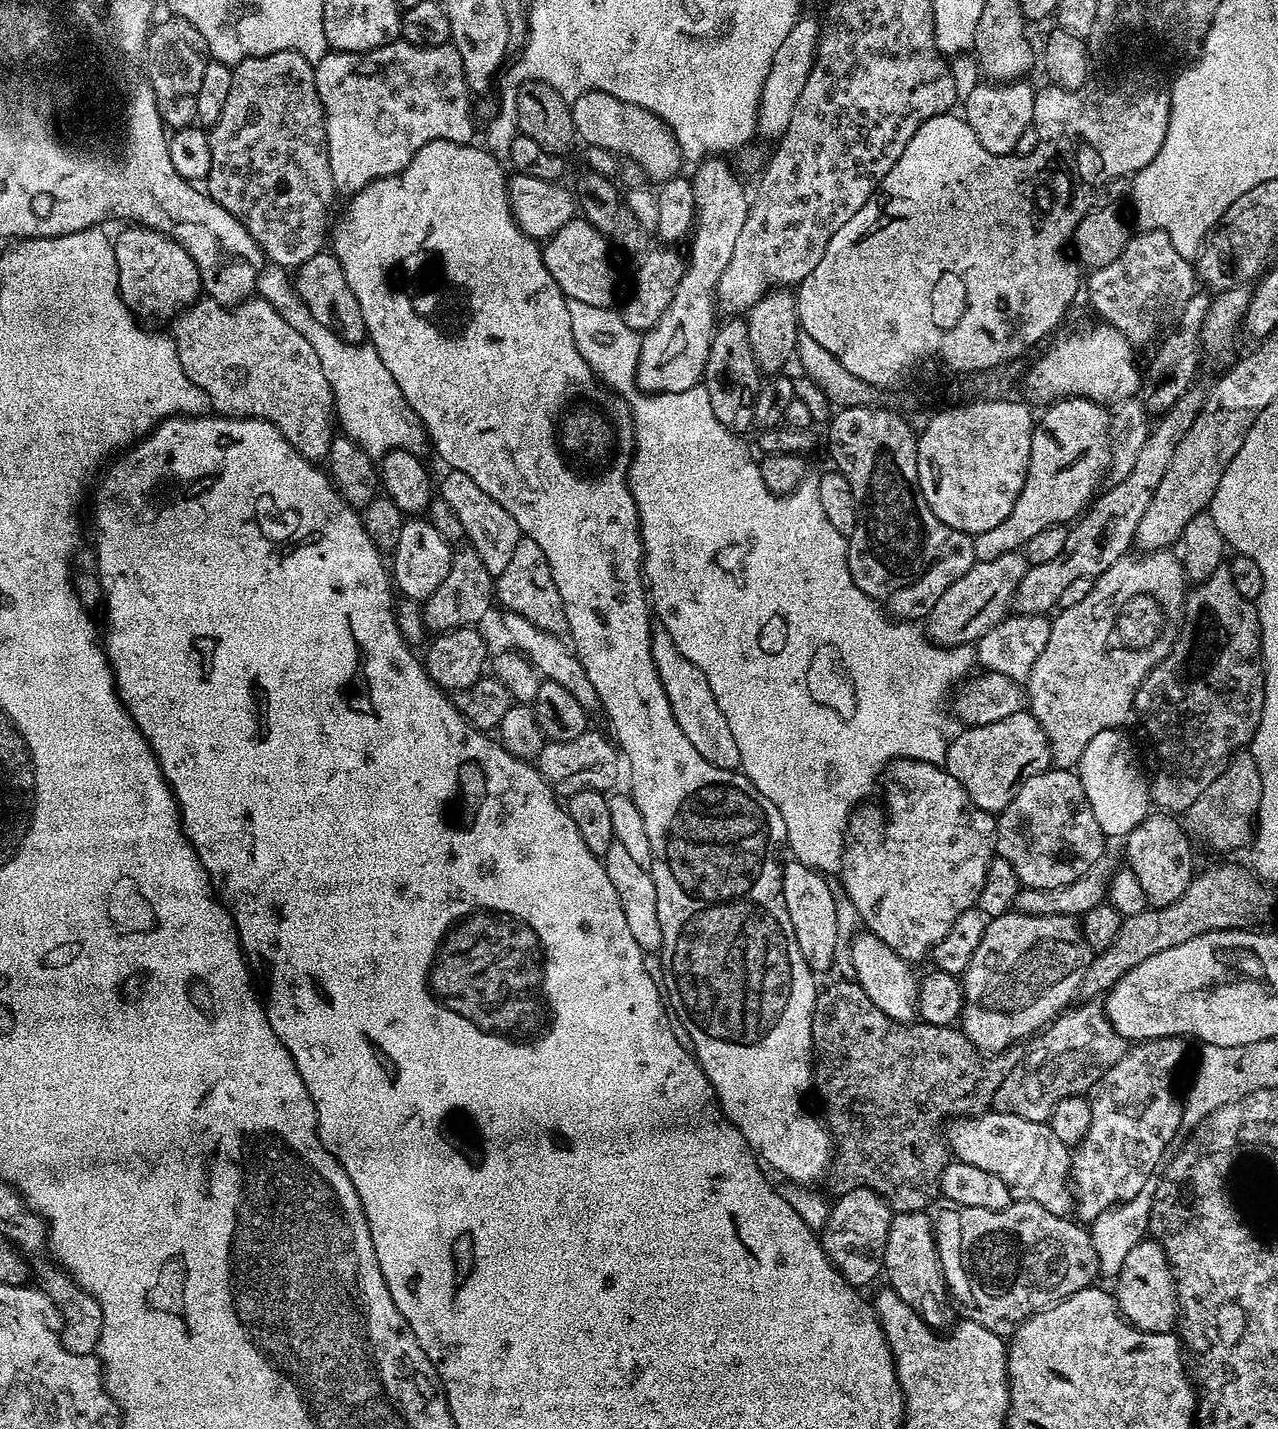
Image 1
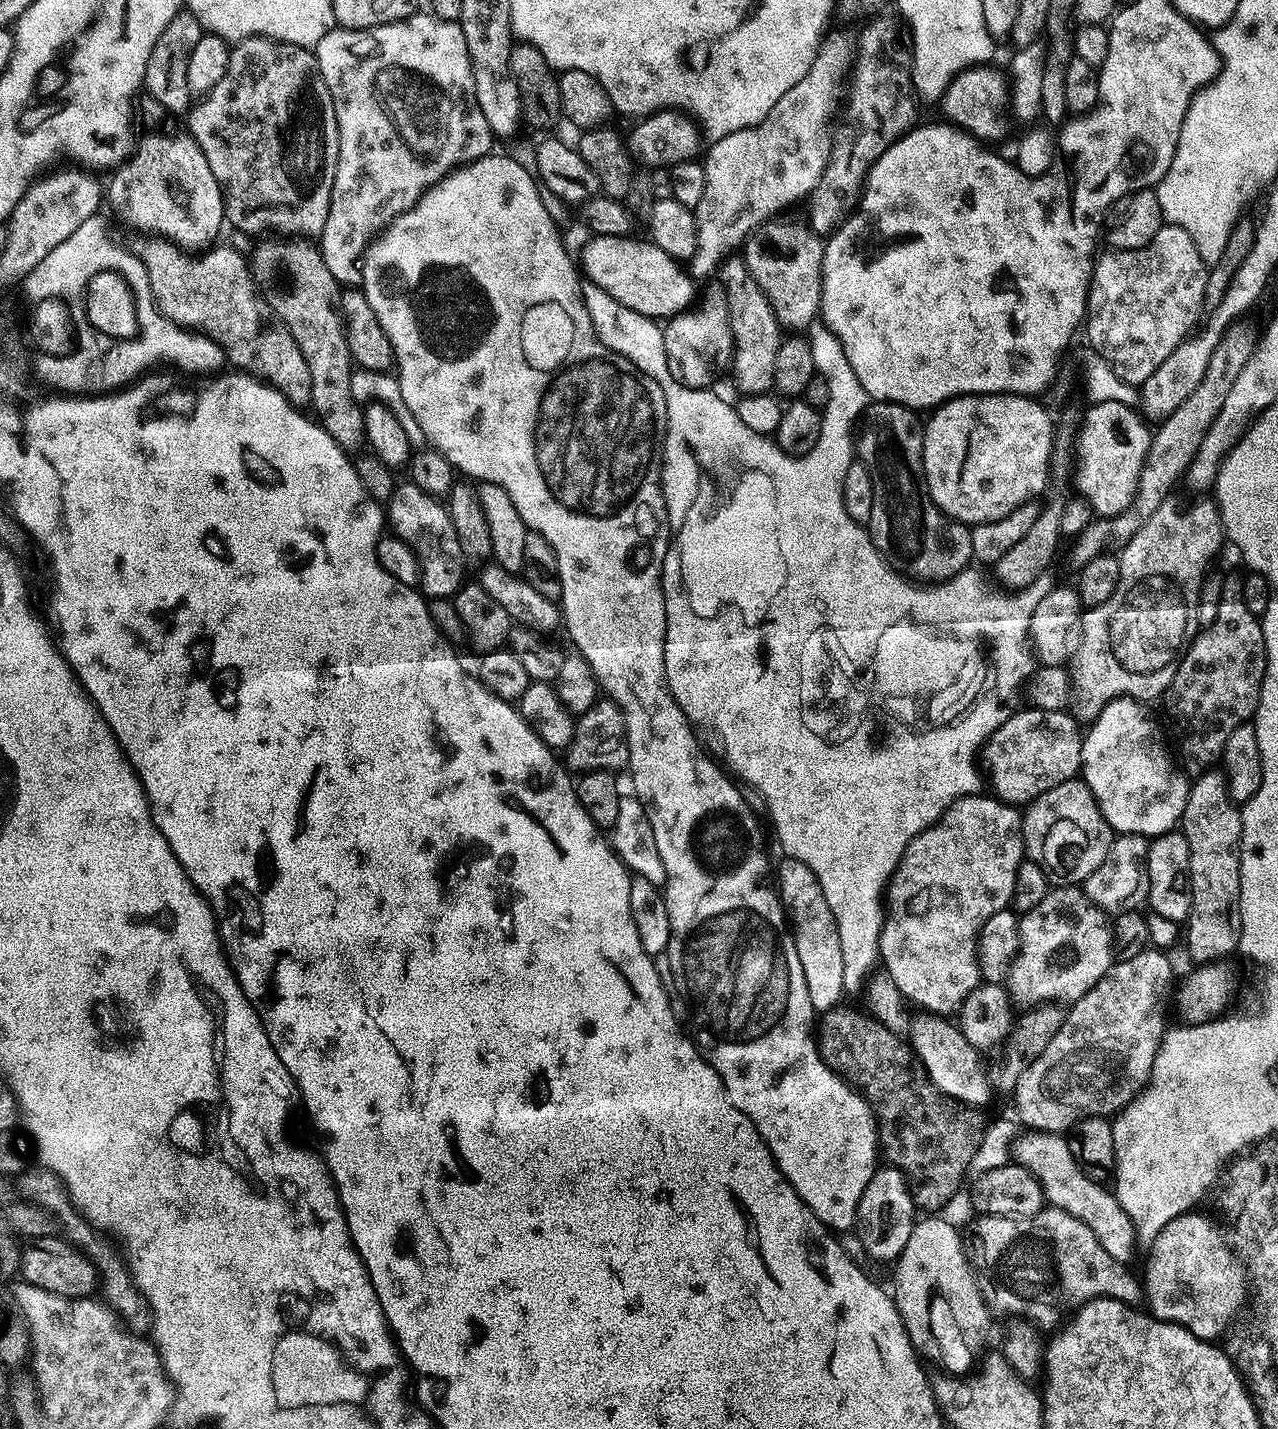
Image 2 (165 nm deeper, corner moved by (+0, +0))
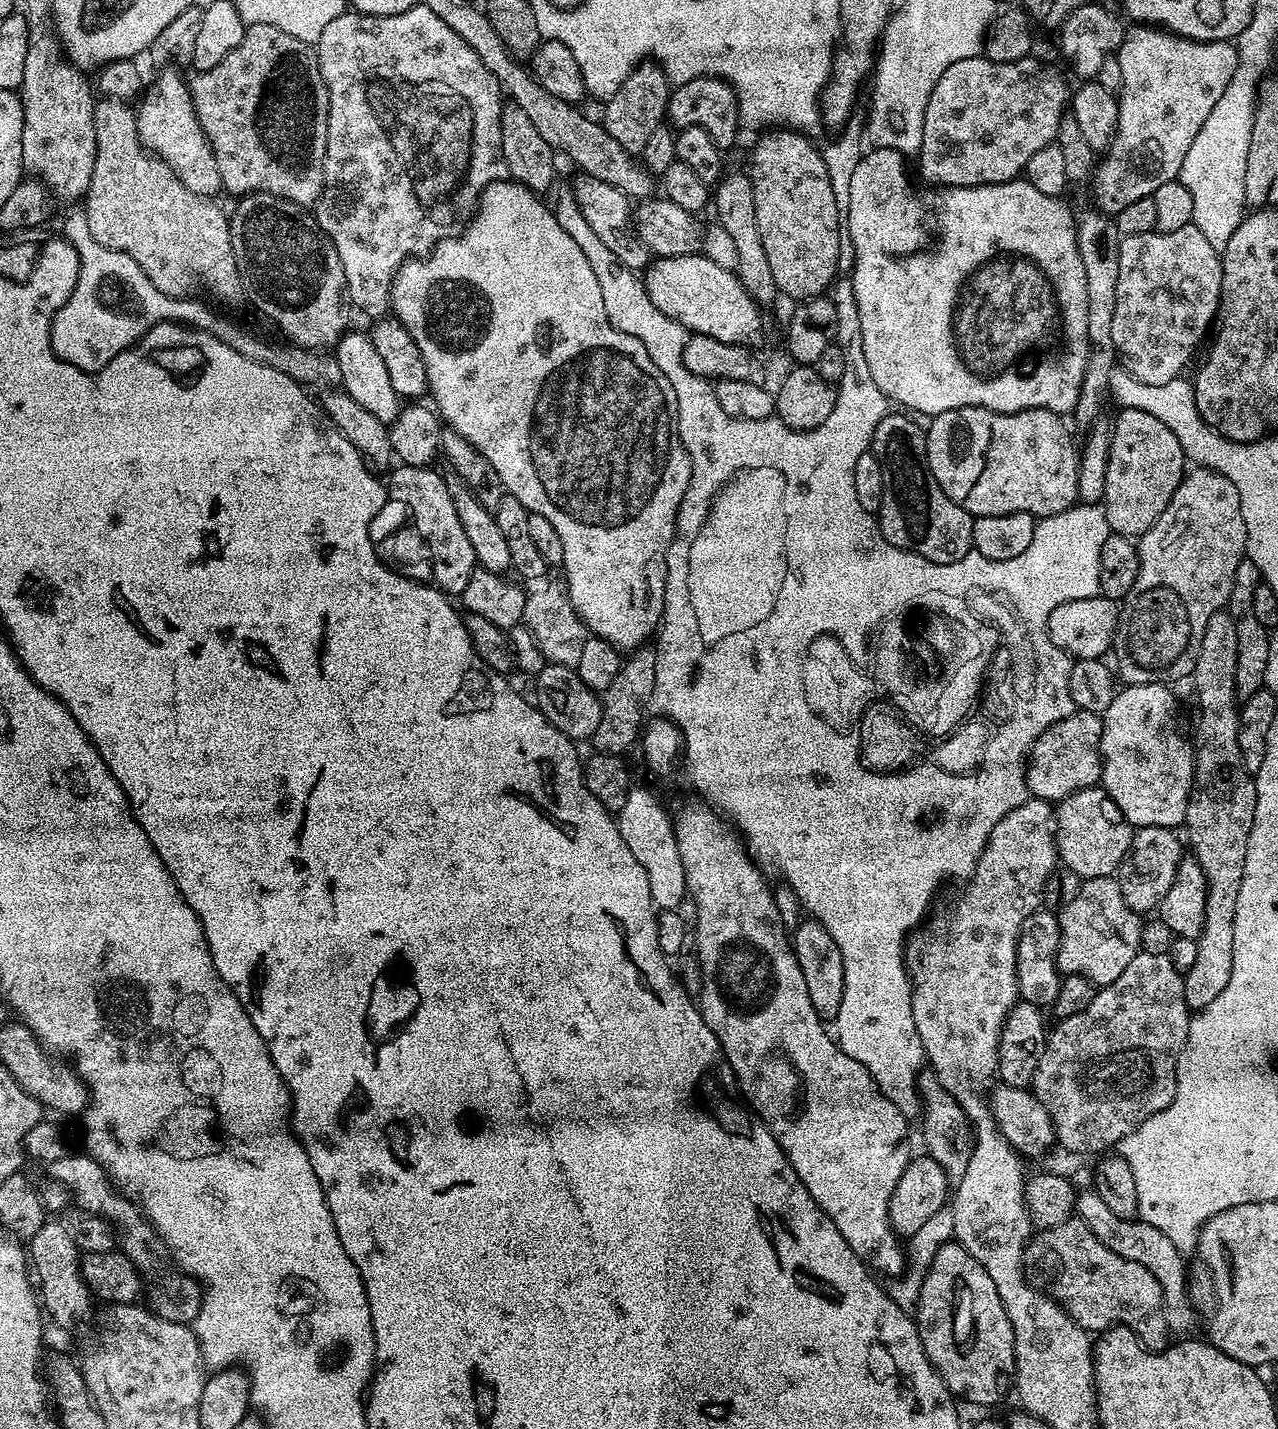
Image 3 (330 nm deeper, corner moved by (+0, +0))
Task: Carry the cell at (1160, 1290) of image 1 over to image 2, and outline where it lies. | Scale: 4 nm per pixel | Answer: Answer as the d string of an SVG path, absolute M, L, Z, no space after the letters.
M1196 1210L1184 1212L1178 1218L1166 1222L1166 1226L1162 1226L1160 1233L1150 1241L1152 1249L1144 1264L1144 1276L1142 1272L1142 1296L1146 1304L1148 1300L1147 1311L1156 1319L1180 1324L1200 1340L1215 1341L1216 1336L1223 1337L1229 1331L1228 1323L1235 1318L1240 1308L1240 1291L1246 1288L1246 1272L1238 1263L1237 1255L1235 1258L1228 1249L1219 1230L1198 1213Z

